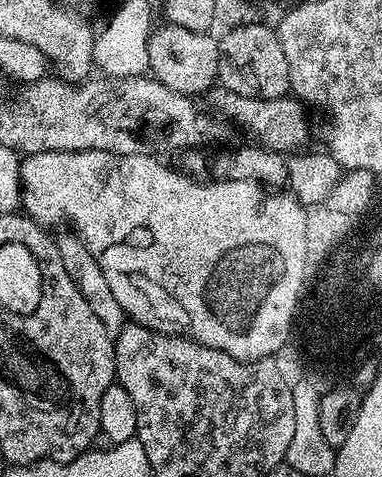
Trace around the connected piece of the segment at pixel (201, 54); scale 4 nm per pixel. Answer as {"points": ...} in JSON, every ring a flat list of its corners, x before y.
{"points":[[170,23,156,24,149,39,149,73,155,80,165,83,178,93,200,95,219,77,221,45,207,31,186,29]]}

